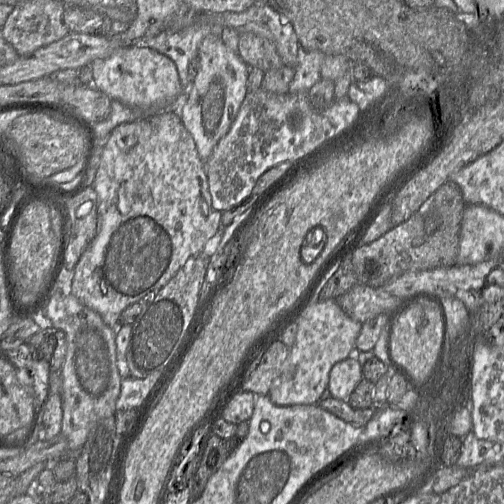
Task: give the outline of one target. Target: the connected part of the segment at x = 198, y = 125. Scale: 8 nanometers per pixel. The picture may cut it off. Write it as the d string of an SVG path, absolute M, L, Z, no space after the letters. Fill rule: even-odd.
M208 35L198 49L200 67L189 89L184 92L184 103L179 108L179 117L191 134L197 152L204 163L214 147L229 131L240 106L248 93L249 66L238 53L228 49L218 35Z

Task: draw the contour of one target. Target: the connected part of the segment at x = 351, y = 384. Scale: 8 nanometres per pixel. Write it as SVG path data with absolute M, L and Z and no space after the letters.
M352 355L333 365L327 389L332 397L347 401L355 386L363 379L362 366Z

